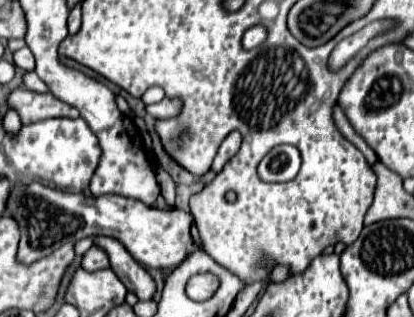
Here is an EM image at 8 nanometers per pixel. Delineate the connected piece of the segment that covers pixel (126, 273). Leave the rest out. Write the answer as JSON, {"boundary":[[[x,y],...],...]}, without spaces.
{"boundary":[[[96,237],[94,245],[98,245],[100,249],[104,249],[108,253],[112,271],[122,279],[122,283],[126,285],[128,291],[136,293],[142,301],[152,299],[152,295],[156,291],[152,277],[140,263],[136,263],[130,257],[130,253],[126,251],[126,247],[120,241],[114,241],[112,237]]]}

